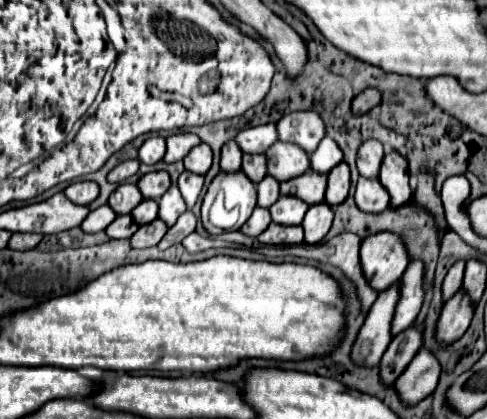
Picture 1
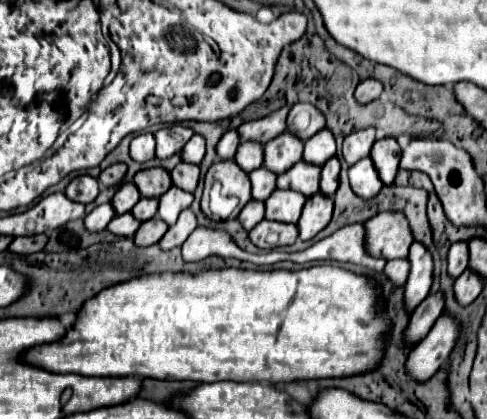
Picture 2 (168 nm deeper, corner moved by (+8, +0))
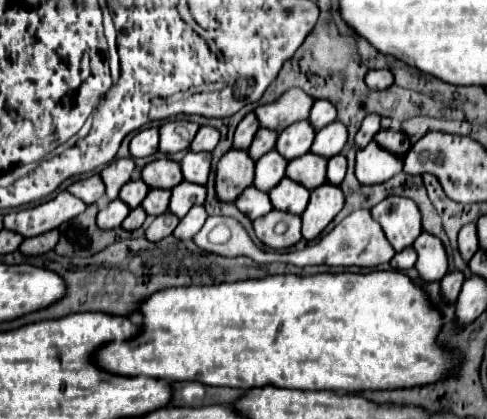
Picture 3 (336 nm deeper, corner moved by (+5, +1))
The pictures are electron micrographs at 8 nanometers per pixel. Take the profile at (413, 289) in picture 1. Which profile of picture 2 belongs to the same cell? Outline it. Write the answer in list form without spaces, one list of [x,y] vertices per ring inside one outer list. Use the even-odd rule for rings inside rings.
[[[412,243],[410,247],[410,275],[404,287],[404,309],[412,313],[428,295],[432,285],[432,257],[420,243]]]

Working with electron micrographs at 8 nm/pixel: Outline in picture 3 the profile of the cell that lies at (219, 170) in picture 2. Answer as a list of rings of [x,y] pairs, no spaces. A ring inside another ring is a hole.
[[[229,150],[217,164],[215,190],[223,202],[233,202],[247,186],[253,184],[255,162],[247,150]]]

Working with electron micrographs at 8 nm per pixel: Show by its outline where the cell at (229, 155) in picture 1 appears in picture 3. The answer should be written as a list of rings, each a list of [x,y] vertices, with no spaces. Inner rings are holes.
[[[251,112],[251,114],[247,114],[247,116],[239,122],[239,126],[237,126],[237,130],[235,130],[233,148],[247,150],[247,148],[251,146],[253,136],[257,134],[257,130],[259,130],[259,120],[257,120],[257,118],[255,118],[255,114]]]

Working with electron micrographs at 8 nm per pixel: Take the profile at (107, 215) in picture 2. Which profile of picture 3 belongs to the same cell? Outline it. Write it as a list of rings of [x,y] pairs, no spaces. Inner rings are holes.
[[[113,200],[105,210],[101,210],[97,214],[97,226],[101,230],[111,230],[111,228],[117,228],[121,226],[121,222],[127,218],[129,214],[129,208],[125,202],[121,200]]]

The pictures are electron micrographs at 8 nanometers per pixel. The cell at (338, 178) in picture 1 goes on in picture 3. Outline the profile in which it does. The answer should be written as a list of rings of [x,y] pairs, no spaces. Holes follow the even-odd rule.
[[[343,154],[333,156],[333,158],[329,160],[329,164],[327,164],[327,180],[329,180],[331,184],[339,186],[341,180],[343,180],[343,176],[345,176],[345,170],[347,170],[347,160],[345,160],[345,156],[343,156]]]

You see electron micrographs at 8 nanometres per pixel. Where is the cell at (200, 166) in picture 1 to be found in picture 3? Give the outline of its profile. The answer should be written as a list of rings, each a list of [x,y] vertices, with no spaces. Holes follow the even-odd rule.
[[[201,126],[195,140],[191,142],[193,152],[213,152],[219,142],[219,130],[213,126]]]

